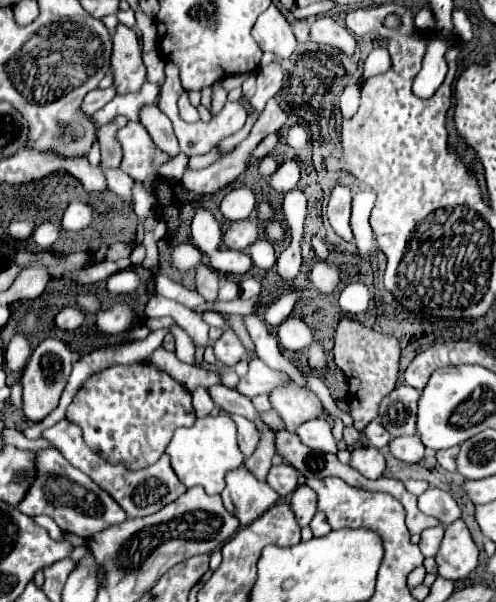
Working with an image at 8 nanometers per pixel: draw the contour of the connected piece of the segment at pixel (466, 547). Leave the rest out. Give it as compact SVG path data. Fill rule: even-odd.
M462 519L450 523L446 527L446 535L442 539L440 551L436 555L438 575L444 579L464 579L478 565L478 547L472 541L472 535Z

